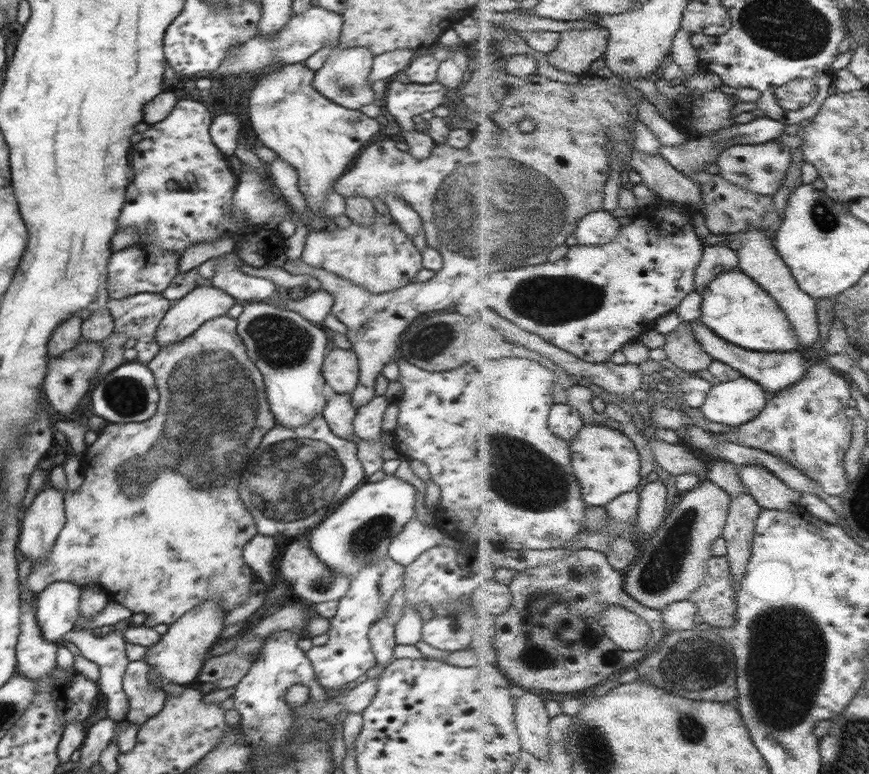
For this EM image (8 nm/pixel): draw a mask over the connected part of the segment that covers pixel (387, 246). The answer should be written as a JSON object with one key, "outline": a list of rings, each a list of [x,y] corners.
{"outline":[[[354,221],[348,229],[338,228],[336,233],[312,231],[307,236],[300,260],[307,266],[325,269],[348,279],[371,294],[383,294],[403,288],[423,268],[421,254],[413,240],[394,222],[377,228],[364,227]]]}

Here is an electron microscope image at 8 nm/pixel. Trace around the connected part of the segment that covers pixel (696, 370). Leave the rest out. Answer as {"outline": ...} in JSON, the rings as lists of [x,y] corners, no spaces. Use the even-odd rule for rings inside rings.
{"outline":[[[682,322],[666,339],[664,347],[671,362],[692,374],[709,374],[715,358],[694,334],[692,323]]]}

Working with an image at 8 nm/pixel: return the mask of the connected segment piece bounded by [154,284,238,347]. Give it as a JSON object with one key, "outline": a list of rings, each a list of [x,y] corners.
{"outline":[[[212,284],[199,285],[166,311],[154,338],[161,347],[176,344],[194,333],[204,322],[226,315],[237,303],[236,299]]]}

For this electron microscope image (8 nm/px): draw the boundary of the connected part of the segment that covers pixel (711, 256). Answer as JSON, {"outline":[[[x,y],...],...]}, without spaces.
{"outline":[[[731,242],[717,246],[708,246],[704,252],[704,258],[694,278],[695,291],[704,293],[711,282],[714,282],[720,274],[739,270],[741,259],[737,250],[732,249]]]}

